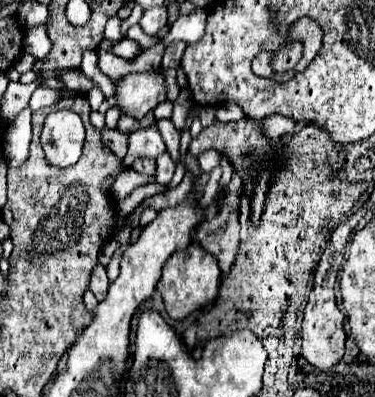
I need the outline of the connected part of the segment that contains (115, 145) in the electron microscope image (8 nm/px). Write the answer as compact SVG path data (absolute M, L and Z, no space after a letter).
M103 127L101 129L101 139L107 141L107 145L111 147L113 153L117 153L117 157L123 157L127 153L127 135L121 135L121 133L115 133L113 129L107 129Z

